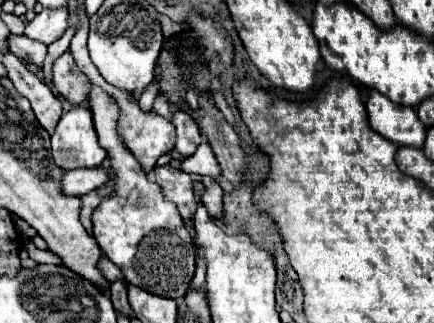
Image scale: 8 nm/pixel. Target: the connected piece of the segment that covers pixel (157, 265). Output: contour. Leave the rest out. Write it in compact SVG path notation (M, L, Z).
M96 85L92 87L88 101L98 139L112 159L110 171L116 183L116 193L102 201L102 205L98 205L92 213L94 239L102 253L122 269L130 285L136 285L152 295L180 299L188 291L188 283L194 277L196 249L192 237L186 231L178 209L162 197L156 183L148 179L148 175L138 167L138 161L134 161L130 151L124 149L116 131L116 121L120 117L116 101Z

